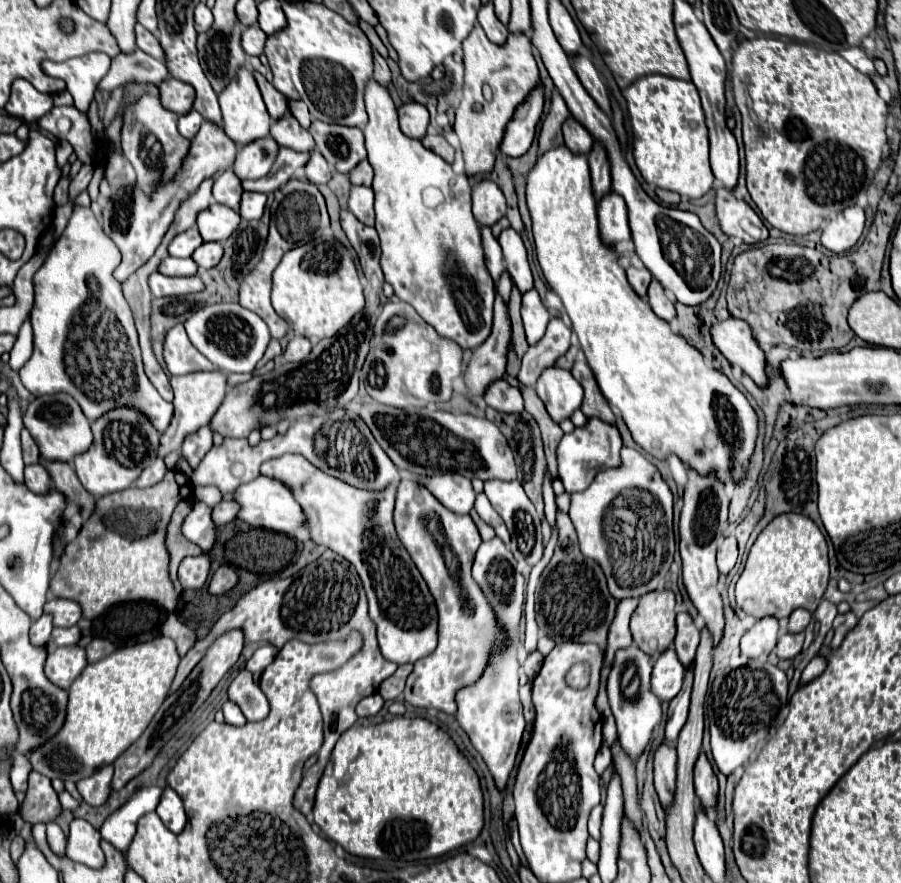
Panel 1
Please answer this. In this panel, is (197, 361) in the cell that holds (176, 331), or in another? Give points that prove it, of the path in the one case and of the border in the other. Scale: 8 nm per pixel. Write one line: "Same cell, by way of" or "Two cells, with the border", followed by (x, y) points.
Same cell, by way of (182, 350)

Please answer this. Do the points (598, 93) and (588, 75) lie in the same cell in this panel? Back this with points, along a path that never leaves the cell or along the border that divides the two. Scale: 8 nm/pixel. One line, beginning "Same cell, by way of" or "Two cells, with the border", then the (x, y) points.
Same cell, by way of (596, 81)

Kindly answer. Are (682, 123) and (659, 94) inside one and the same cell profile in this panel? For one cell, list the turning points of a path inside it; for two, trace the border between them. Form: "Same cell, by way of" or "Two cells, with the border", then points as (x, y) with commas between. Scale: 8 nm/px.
Same cell, by way of (674, 115)

